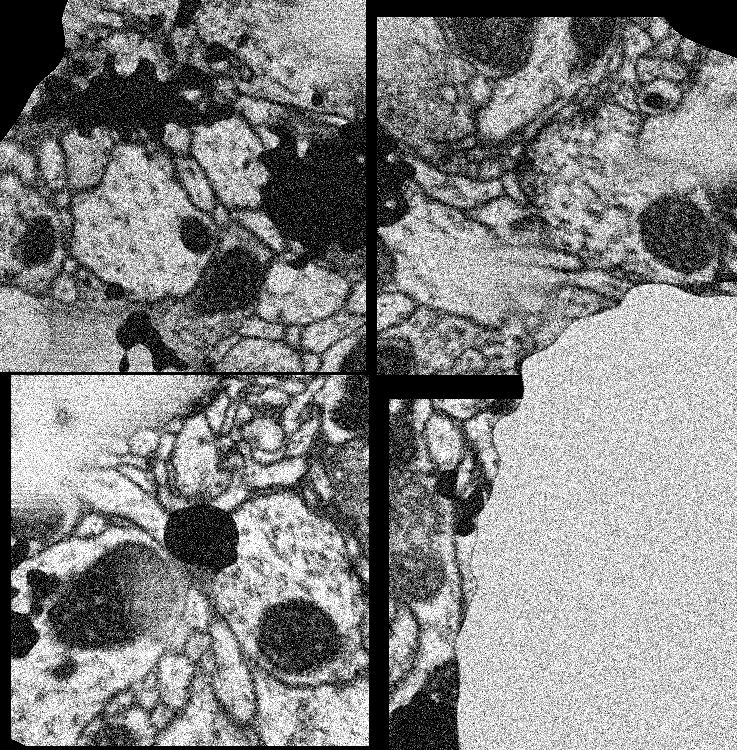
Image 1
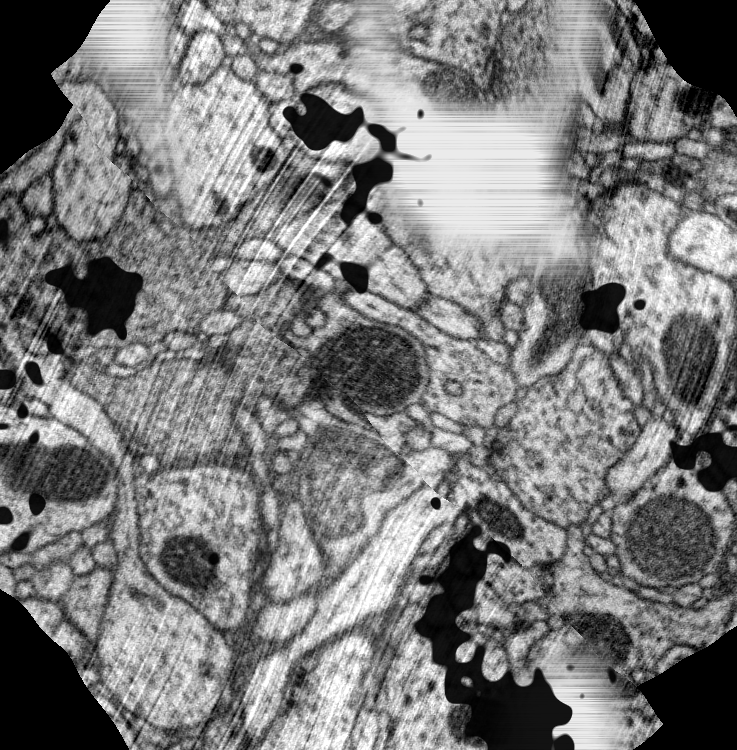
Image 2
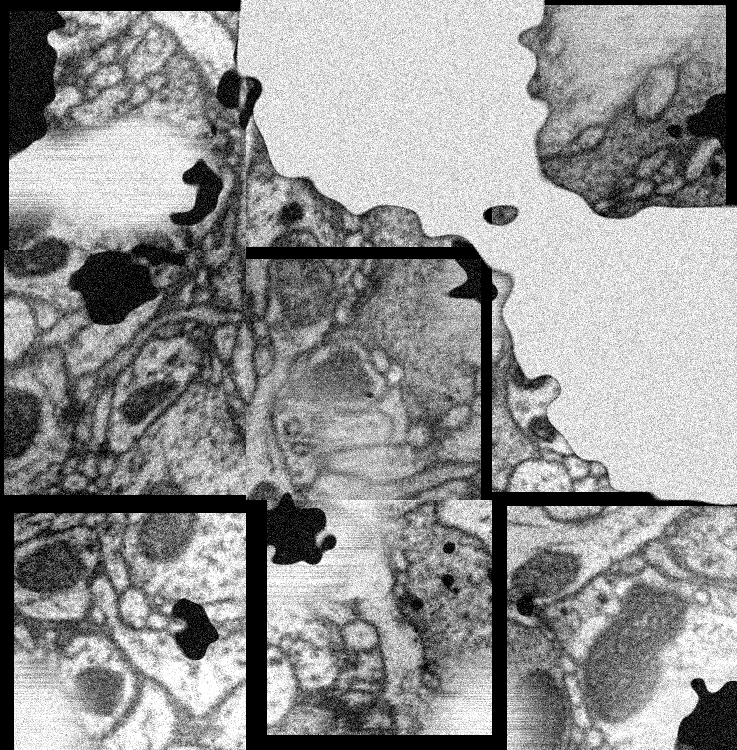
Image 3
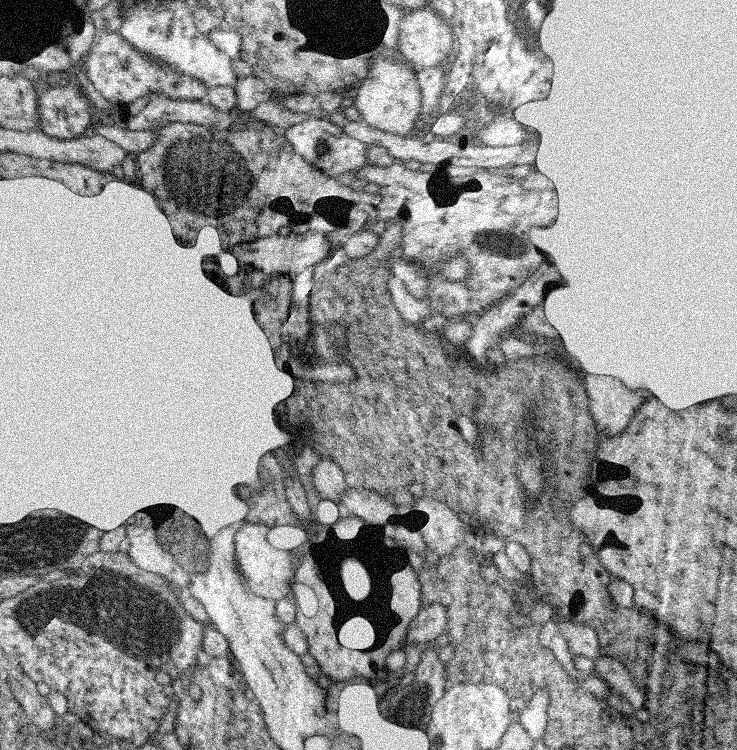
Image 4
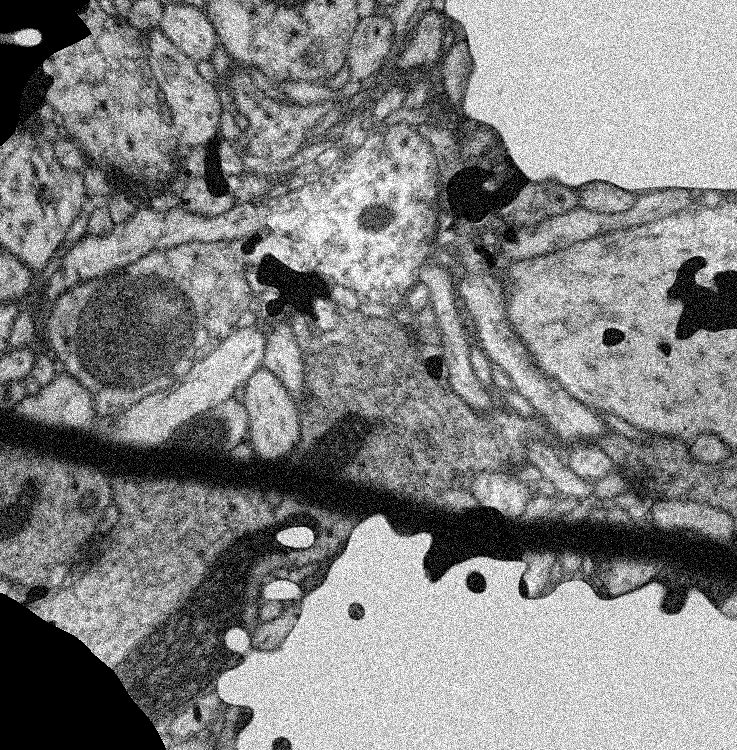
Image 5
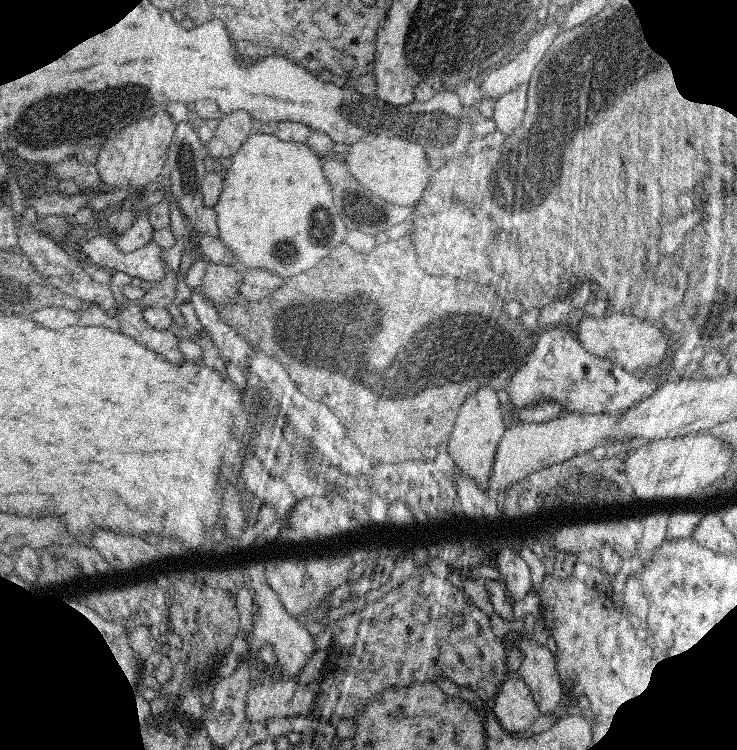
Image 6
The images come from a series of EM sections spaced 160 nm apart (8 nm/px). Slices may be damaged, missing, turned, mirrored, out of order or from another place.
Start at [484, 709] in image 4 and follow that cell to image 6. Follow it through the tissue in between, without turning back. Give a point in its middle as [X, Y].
[137, 154]

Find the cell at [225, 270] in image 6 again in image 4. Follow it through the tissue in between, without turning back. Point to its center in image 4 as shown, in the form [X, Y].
[442, 531]

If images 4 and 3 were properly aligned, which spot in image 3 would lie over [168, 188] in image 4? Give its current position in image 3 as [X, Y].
[175, 575]

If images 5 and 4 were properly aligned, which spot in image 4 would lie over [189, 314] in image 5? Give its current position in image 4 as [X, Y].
[243, 198]

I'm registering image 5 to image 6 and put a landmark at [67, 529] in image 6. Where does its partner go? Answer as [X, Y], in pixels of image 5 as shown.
[649, 200]

